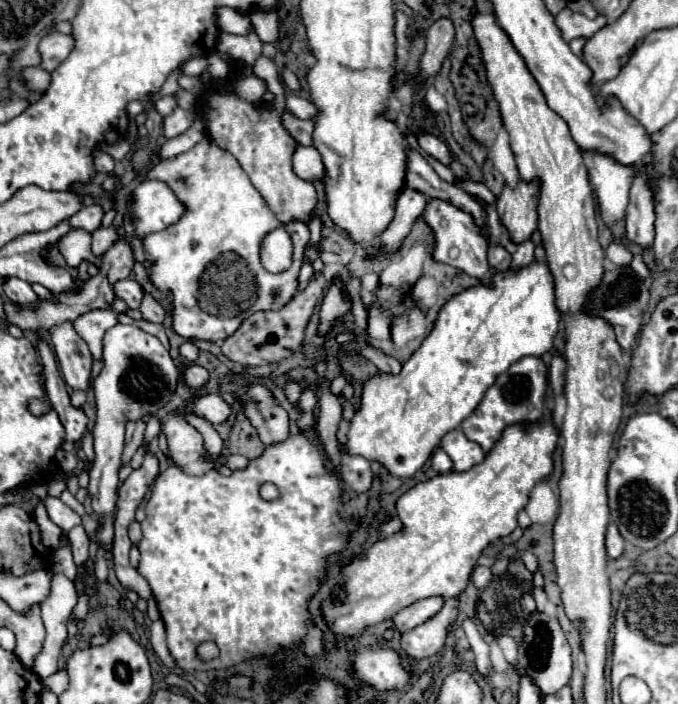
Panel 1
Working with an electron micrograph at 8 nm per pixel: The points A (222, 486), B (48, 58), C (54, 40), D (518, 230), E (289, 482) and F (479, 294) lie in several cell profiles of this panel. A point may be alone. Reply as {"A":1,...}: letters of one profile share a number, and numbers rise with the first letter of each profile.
{"A":1,"B":2,"C":2,"D":3,"E":1,"F":4}

